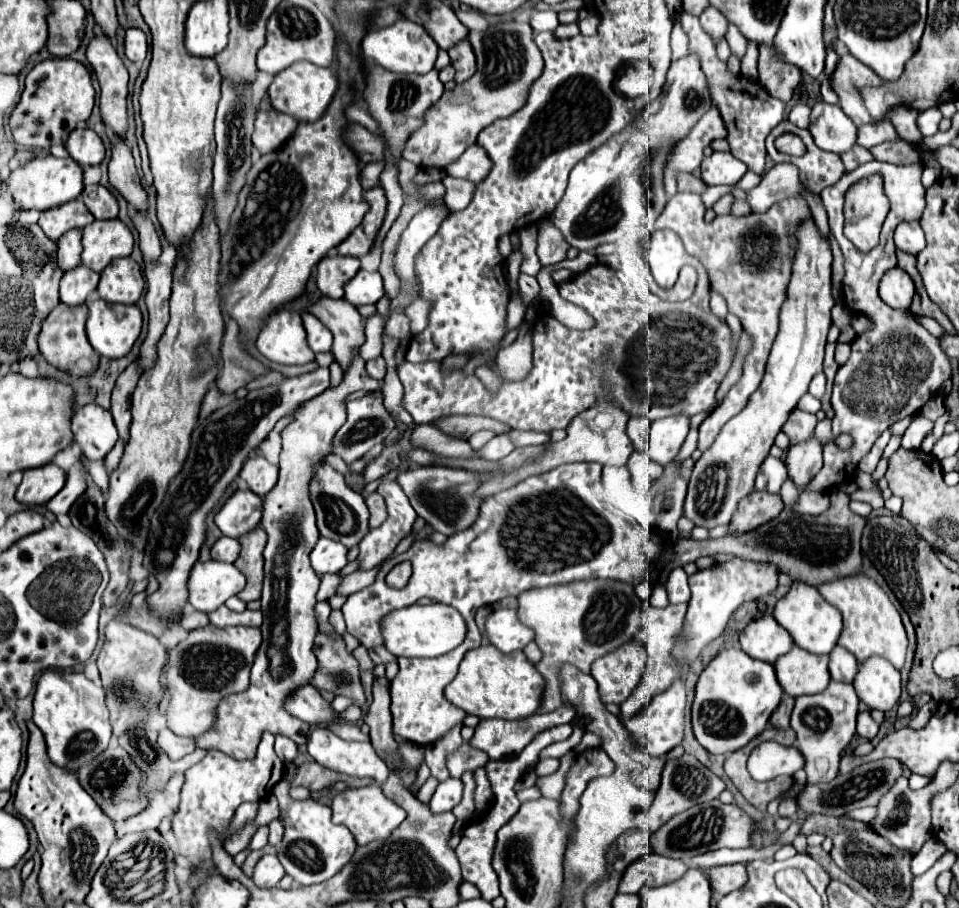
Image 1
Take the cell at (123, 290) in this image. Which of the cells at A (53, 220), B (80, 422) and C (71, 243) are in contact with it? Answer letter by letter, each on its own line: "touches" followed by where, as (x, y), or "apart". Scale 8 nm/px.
A: apart
B: apart
C: apart

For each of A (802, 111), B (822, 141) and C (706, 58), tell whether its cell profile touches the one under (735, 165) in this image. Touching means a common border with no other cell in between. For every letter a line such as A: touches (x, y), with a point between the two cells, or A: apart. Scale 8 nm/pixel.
A: apart
B: apart
C: touches (739, 159)

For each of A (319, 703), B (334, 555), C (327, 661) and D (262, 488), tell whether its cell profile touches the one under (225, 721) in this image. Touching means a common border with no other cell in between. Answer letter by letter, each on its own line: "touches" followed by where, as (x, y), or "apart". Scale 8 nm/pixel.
A: touches (289, 711)
B: touches (309, 559)
C: touches (316, 658)
D: touches (275, 481)

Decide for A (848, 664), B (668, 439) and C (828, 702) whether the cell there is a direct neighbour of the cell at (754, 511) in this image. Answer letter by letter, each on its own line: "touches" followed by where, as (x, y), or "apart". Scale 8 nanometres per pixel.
A: apart
B: apart
C: apart

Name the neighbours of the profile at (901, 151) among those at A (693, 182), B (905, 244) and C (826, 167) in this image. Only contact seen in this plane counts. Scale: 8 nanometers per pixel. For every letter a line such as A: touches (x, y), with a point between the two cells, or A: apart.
A: apart
B: apart
C: apart

